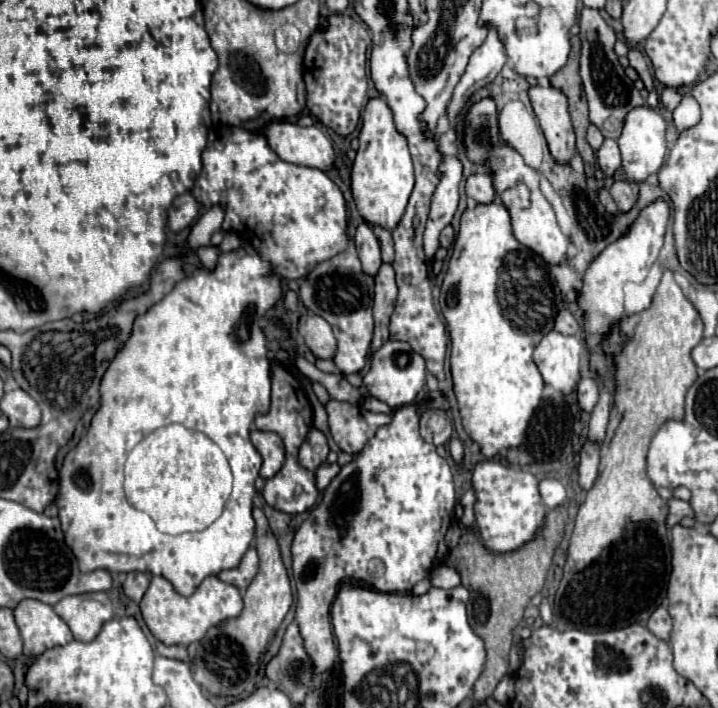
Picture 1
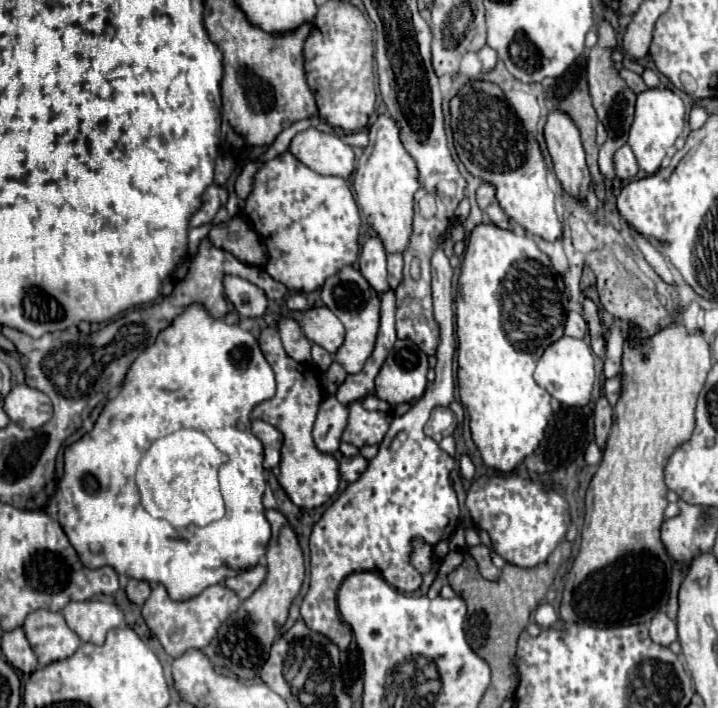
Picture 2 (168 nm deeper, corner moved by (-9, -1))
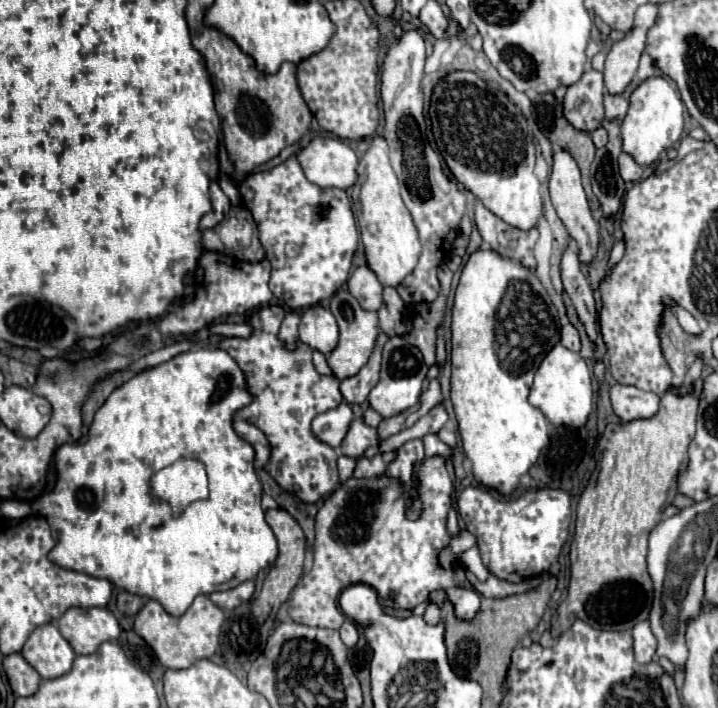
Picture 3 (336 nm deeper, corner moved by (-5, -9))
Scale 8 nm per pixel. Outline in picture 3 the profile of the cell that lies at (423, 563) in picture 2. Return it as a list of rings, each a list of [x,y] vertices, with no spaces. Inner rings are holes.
[[[431,456],[415,466],[415,498],[409,498],[407,488],[385,474],[373,478],[349,478],[335,492],[331,492],[323,506],[315,516],[315,548],[313,548],[313,566],[303,574],[301,582],[293,588],[289,598],[287,614],[293,622],[305,626],[321,626],[321,628],[341,628],[345,622],[345,614],[339,606],[341,592],[351,584],[369,584],[377,590],[379,598],[385,600],[389,608],[397,610],[413,610],[417,604],[425,602],[433,590],[443,590],[453,604],[455,616],[459,620],[473,620],[479,612],[479,594],[475,590],[463,590],[455,582],[455,568],[461,560],[461,554],[477,544],[477,538],[461,530],[457,536],[447,530],[447,512],[453,504],[453,482],[445,470],[445,458]],[[413,508],[419,512],[415,520],[407,518],[407,510]]]

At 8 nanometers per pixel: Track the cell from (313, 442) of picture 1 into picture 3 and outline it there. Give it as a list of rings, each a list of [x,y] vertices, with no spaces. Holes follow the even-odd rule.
[[[341,402],[337,408],[327,410],[327,414],[323,412],[313,420],[313,432],[325,444],[331,444],[333,448],[337,448],[345,438],[351,420],[353,420],[351,406],[347,402]]]

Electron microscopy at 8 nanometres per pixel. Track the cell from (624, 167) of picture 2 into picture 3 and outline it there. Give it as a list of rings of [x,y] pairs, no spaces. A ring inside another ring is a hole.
[[[625,152],[619,156],[619,170],[621,170],[621,178],[627,184],[637,182],[641,178],[641,174],[643,174],[643,168],[629,154],[625,154]]]

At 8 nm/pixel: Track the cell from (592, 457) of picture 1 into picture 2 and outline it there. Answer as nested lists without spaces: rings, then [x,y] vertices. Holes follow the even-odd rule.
[[[599,398],[595,406],[595,442],[601,450],[605,450],[609,432],[611,432],[611,412],[613,408],[607,404],[605,398]]]

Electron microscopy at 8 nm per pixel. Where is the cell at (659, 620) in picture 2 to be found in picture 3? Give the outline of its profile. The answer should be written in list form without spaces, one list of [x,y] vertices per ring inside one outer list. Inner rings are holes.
[[[639,622],[635,624],[635,628],[631,630],[631,636],[633,636],[633,652],[635,652],[635,660],[639,664],[649,664],[653,654],[655,654],[655,648],[657,648],[657,640],[649,628],[647,622]]]

